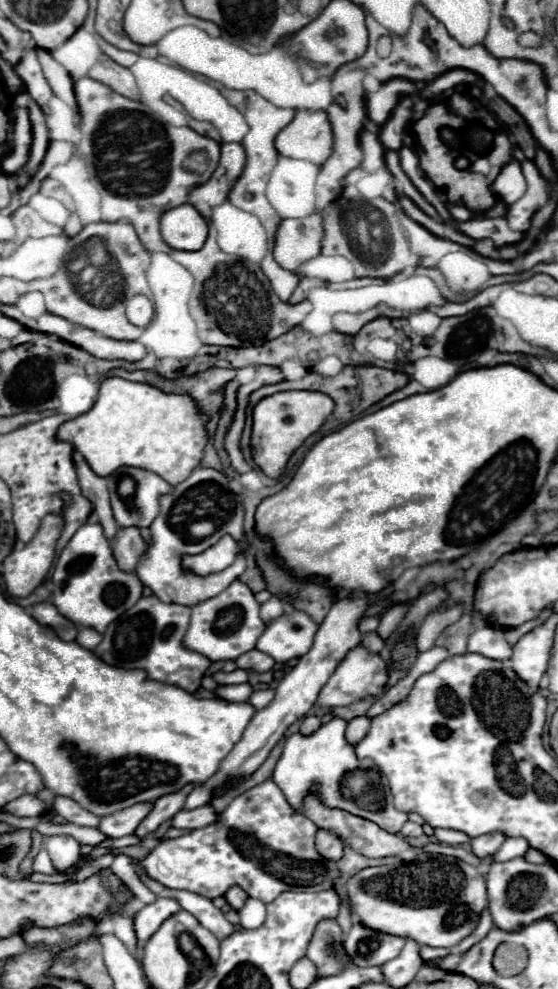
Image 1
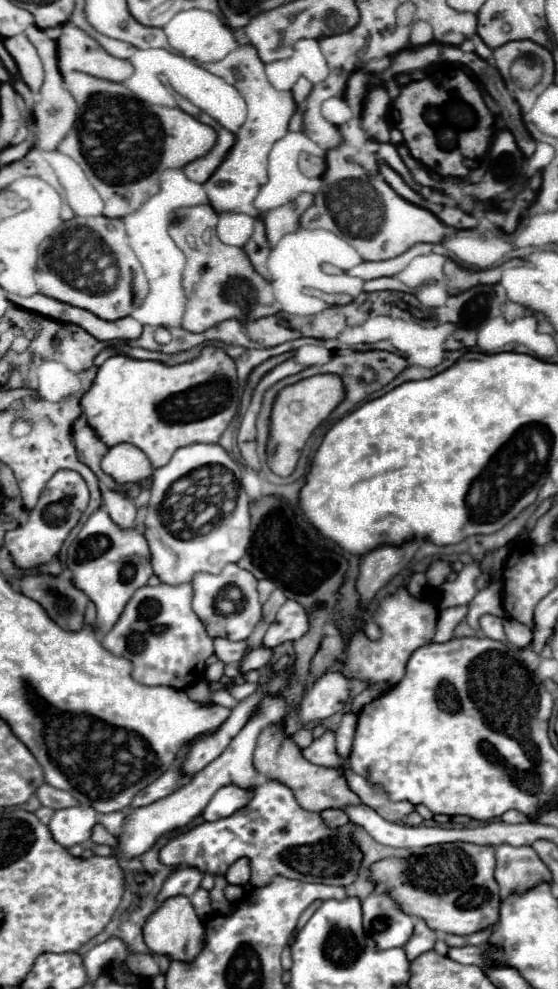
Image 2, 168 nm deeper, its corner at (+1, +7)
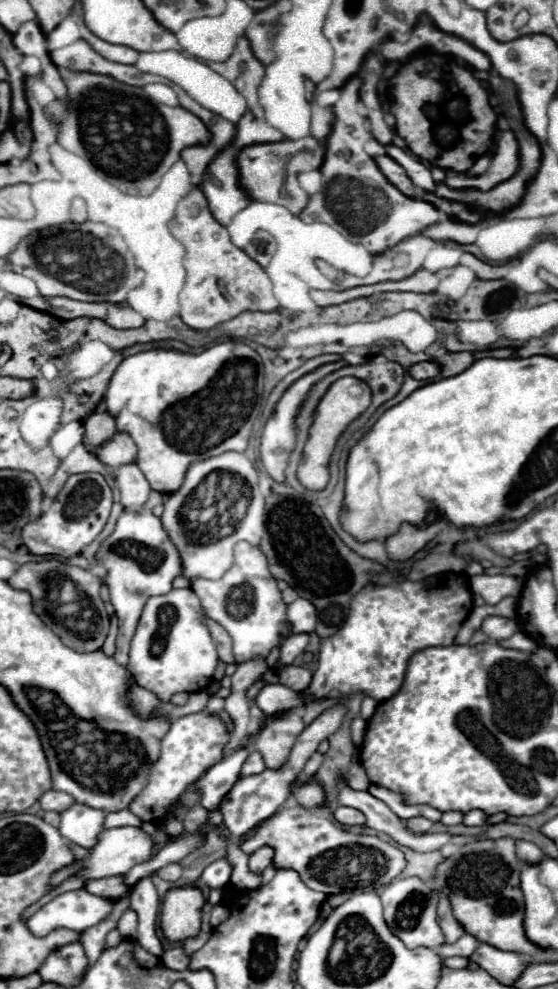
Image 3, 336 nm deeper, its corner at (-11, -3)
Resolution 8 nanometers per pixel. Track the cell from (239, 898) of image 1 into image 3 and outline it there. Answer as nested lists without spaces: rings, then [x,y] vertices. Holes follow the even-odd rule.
[[[260,847],[258,851],[254,851],[254,855],[250,855],[250,865],[248,865],[250,871],[262,873],[266,867],[270,867],[272,855],[274,855],[274,851],[270,851],[270,847]]]

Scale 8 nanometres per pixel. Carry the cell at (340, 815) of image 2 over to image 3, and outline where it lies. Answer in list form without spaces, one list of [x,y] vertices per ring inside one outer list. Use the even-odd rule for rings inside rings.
[[[338,807],[338,809],[334,811],[334,817],[336,817],[336,821],[342,823],[342,825],[364,825],[364,821],[366,821],[360,811],[354,811],[354,809],[350,809],[350,807]]]

